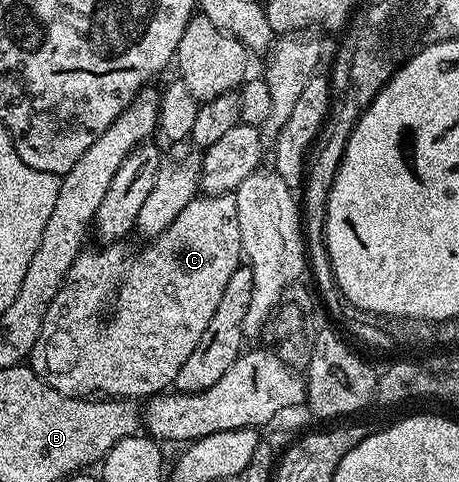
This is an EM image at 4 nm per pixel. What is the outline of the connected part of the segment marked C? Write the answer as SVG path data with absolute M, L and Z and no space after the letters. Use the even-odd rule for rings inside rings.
M225 196L194 197L180 214L139 256L126 261L126 244L115 242L105 250L101 247L79 252L72 270L64 278L48 314L44 314L44 326L40 326L40 338L34 343L32 367L35 374L48 386L60 390L65 396L90 398L101 394L106 398L149 398L169 389L180 371L180 366L191 356L200 342L220 297L228 287L228 278L243 263L240 242L240 218L236 214L236 198ZM118 287L114 296L114 313L102 332L102 311L106 299Z

